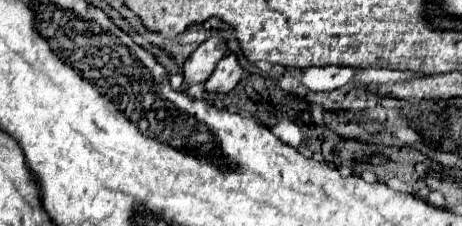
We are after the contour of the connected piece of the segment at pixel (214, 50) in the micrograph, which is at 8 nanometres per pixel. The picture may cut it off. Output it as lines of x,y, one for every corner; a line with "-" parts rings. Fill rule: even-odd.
214,34
210,40
200,44
196,52
184,62
184,84
182,92
186,92
190,86
206,82
206,78
214,72
218,60
226,54
226,44
220,38
220,34

